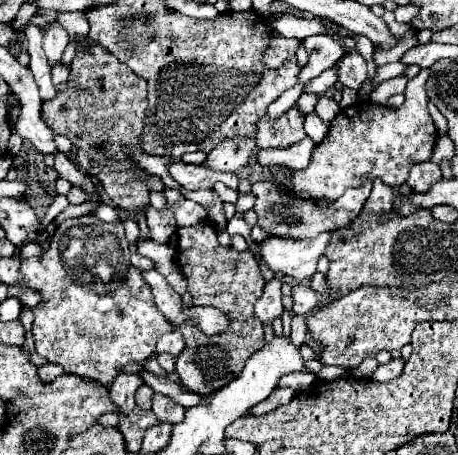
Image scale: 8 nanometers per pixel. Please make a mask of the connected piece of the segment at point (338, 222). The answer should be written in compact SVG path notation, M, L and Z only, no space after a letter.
M263 181L263 183L253 185L253 195L257 197L253 209L259 217L257 223L261 225L263 231L269 231L275 237L287 237L287 239L289 237L291 239L313 239L325 231L347 227L349 221L353 221L353 217L357 217L357 213L361 213L361 205L365 205L365 201L369 199L369 189L371 189L371 181L367 181L367 185L347 189L341 199L327 203L327 207L321 207L321 201L293 197L293 195L289 195L289 191L279 189L275 183Z

